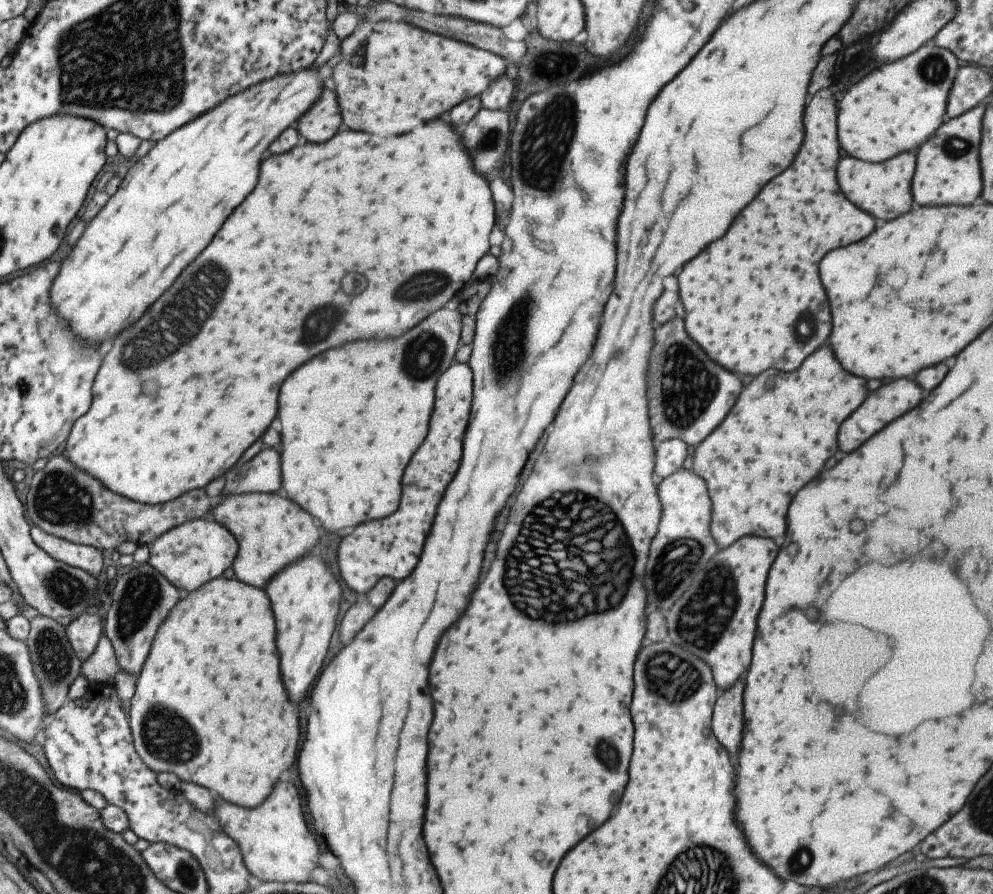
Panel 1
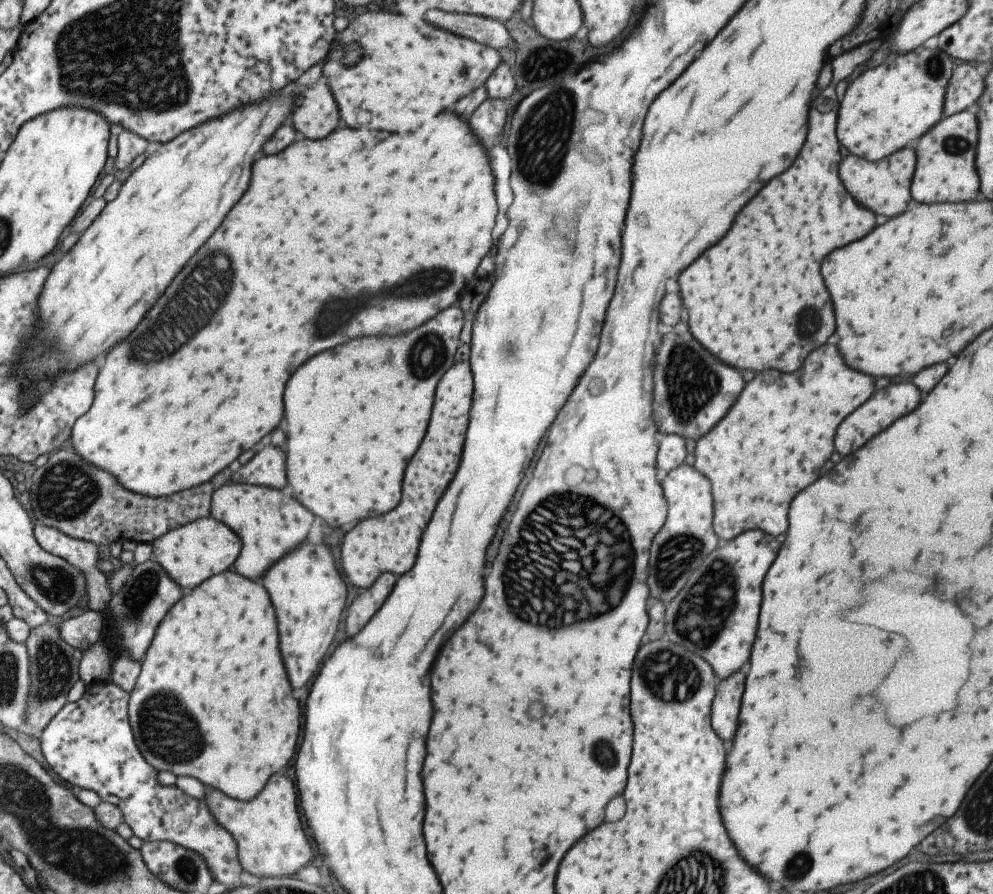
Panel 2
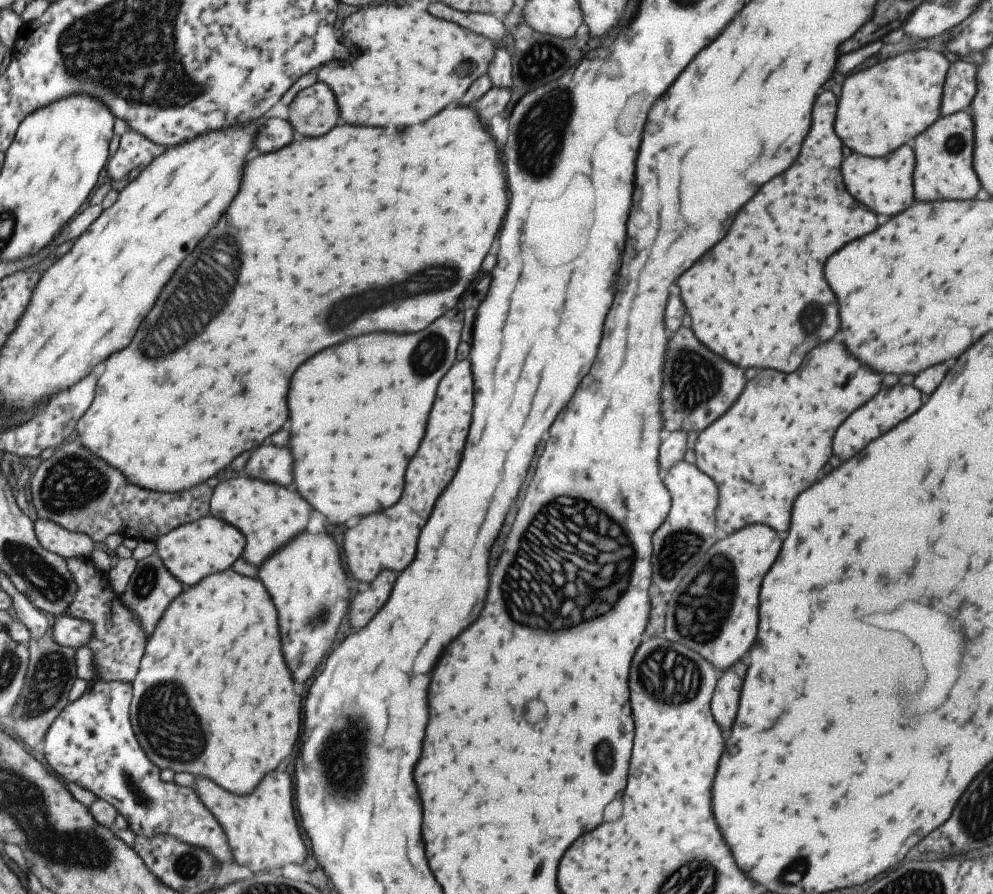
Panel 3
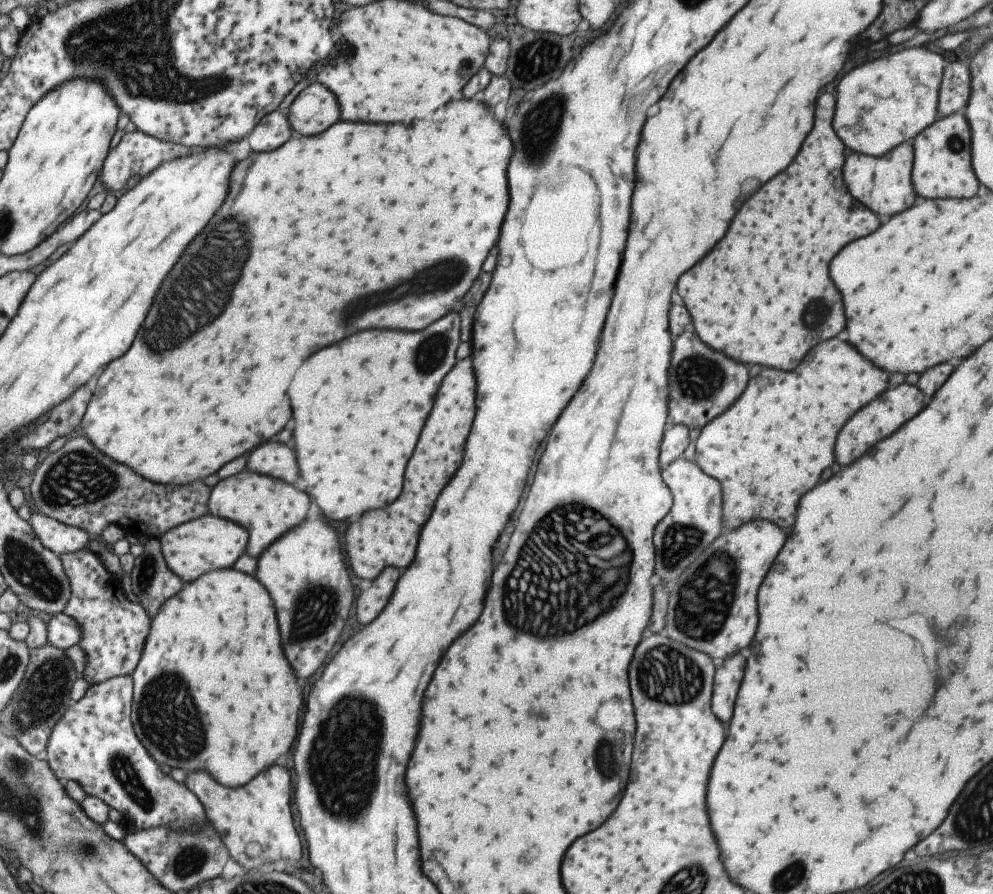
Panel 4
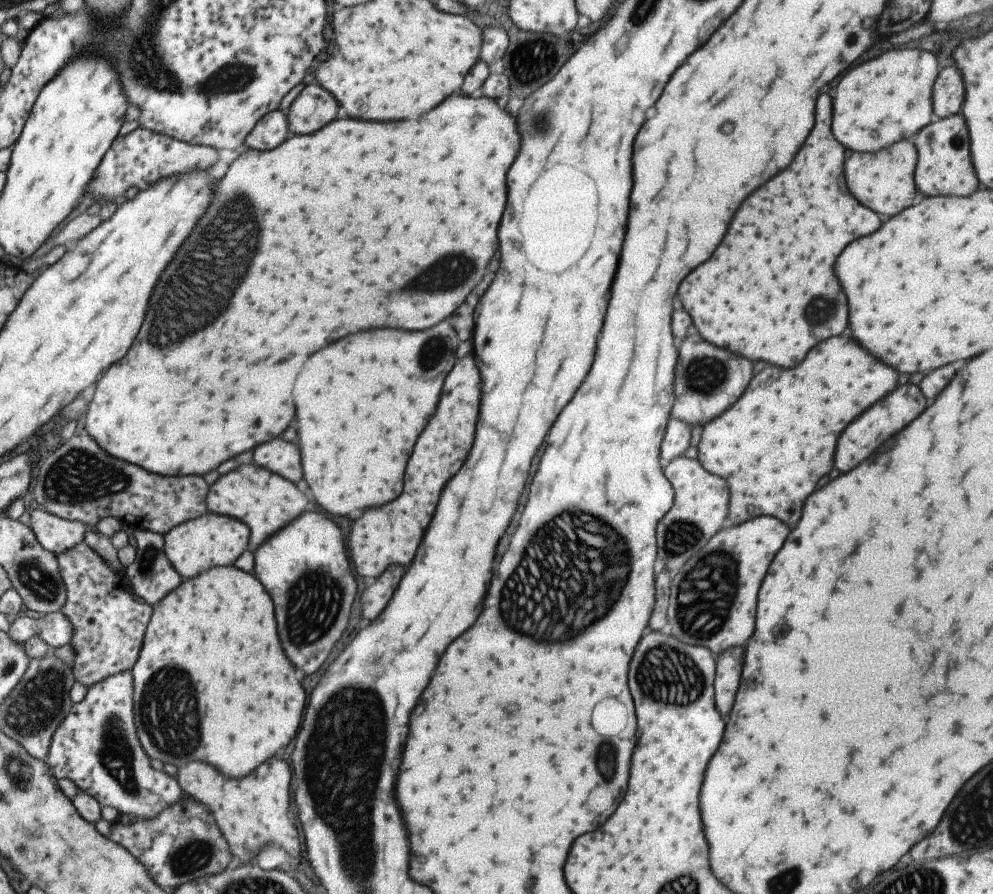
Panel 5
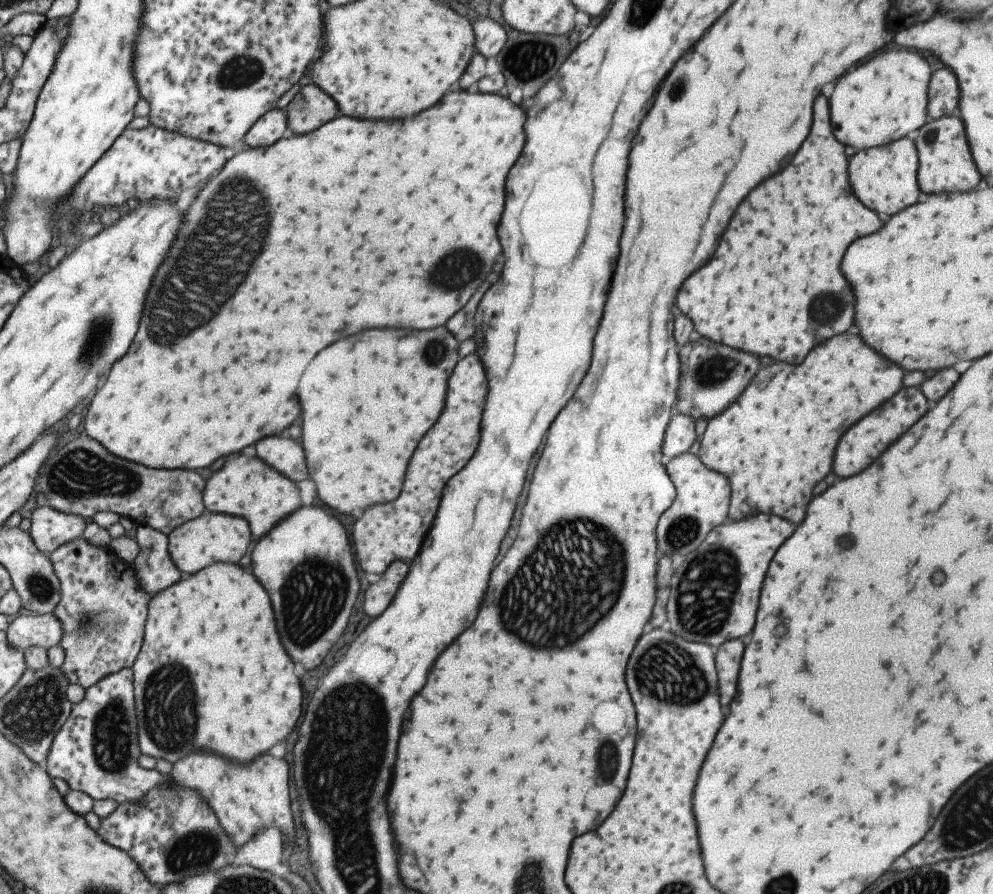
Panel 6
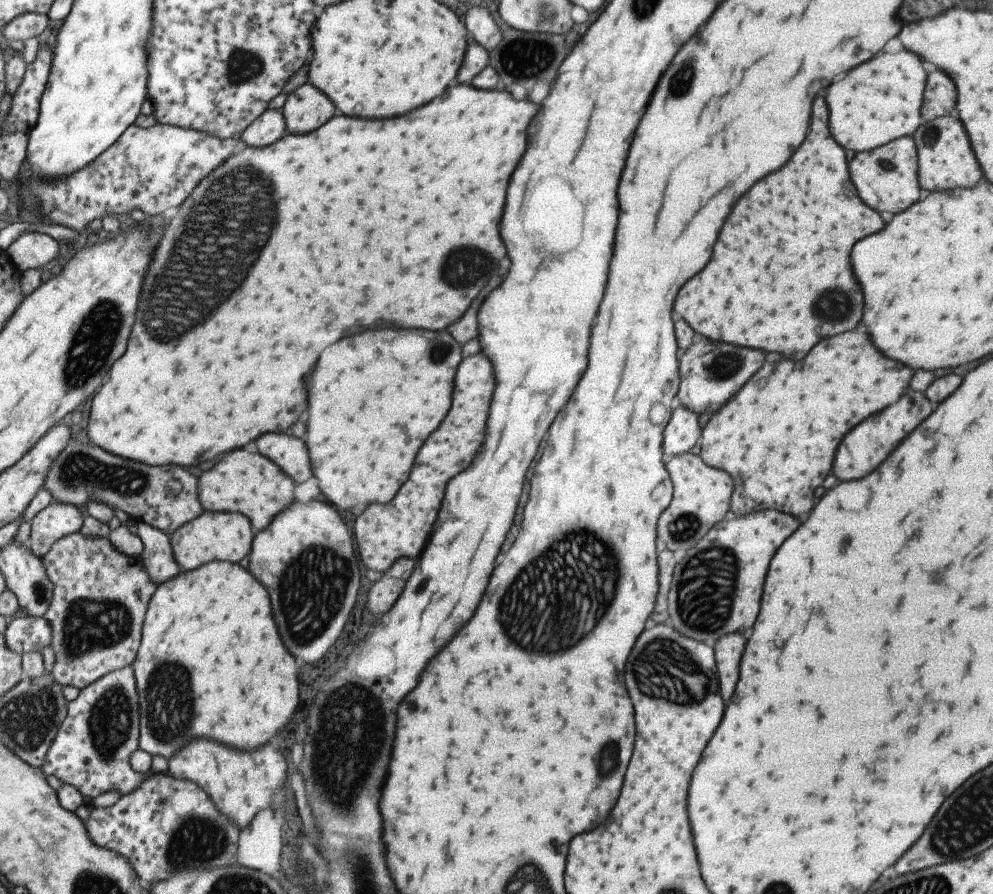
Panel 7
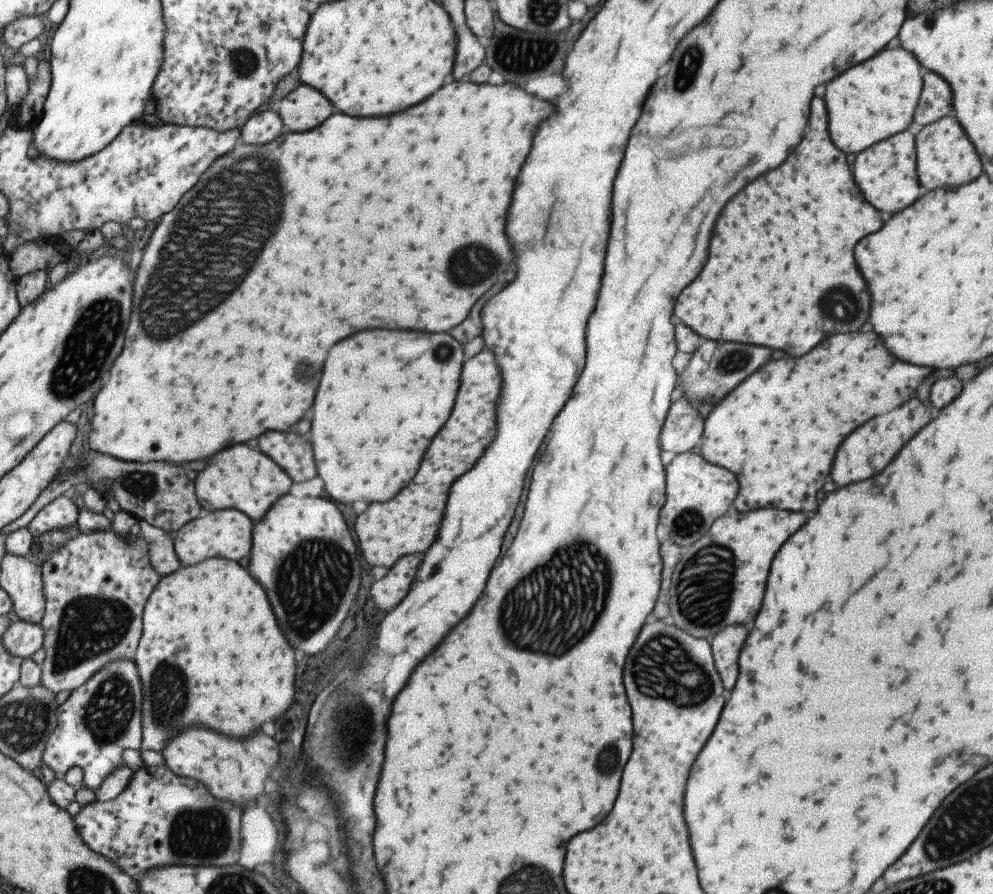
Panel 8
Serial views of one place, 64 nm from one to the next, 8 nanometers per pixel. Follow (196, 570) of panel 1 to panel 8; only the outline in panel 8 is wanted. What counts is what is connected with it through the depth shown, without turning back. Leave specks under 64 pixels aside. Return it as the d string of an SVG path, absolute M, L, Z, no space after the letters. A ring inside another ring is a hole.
M237 510L204 512L198 518L183 524L171 535L174 554L177 556L180 566L199 564L213 556L221 556L221 558L237 562L249 554L253 525L253 522L245 514Z

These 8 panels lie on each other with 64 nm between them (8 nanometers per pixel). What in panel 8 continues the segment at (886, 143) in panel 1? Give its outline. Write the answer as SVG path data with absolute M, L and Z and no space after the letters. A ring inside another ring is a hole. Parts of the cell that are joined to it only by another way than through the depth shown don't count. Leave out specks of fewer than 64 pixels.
M887 48L869 60L845 70L835 80L825 84L825 108L827 108L827 128L831 142L845 154L859 152L903 132L919 102L921 76L919 64L911 52L903 48Z

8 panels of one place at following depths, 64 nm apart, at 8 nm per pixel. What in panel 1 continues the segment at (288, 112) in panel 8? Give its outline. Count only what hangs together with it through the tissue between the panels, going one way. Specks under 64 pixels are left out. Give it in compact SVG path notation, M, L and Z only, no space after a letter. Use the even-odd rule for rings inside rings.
M323 88L313 108L299 118L297 132L309 142L325 142L329 140L337 128L341 126L339 106L335 102L335 94L331 88Z

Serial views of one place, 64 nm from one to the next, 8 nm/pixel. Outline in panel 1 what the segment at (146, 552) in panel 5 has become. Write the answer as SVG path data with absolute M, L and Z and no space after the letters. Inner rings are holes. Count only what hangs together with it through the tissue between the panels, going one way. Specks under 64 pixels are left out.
M147 562L122 572L111 590L111 602L105 612L102 628L114 650L119 671L139 674L155 631L181 594Z

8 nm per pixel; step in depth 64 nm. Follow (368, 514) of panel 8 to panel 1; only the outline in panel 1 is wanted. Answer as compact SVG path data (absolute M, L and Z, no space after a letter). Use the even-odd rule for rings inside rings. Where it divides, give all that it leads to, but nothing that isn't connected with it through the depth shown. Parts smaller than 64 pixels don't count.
M453 362L435 384L435 404L427 428L427 436L411 456L405 466L401 480L401 500L399 508L383 520L371 520L359 524L351 534L347 534L337 548L337 566L343 582L353 592L367 592L381 576L401 580L409 576L419 560L423 540L429 532L431 520L435 516L437 502L445 486L451 482L453 472L459 466L461 438L469 418L471 402L471 370L467 363Z

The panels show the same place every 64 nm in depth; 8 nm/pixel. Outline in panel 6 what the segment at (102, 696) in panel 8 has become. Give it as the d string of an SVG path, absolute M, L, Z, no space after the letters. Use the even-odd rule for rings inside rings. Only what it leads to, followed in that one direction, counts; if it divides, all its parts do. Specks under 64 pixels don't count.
M123 668L118 672L104 676L84 691L83 698L70 707L67 720L63 722L51 742L44 767L51 779L67 782L71 790L79 791L89 796L93 801L109 799L115 801L116 804L139 802L145 796L145 792L151 792L153 788L163 788L165 783L167 786L171 786L174 781L170 775L161 774L155 769L145 770L137 763L140 751L134 708L132 670Z

